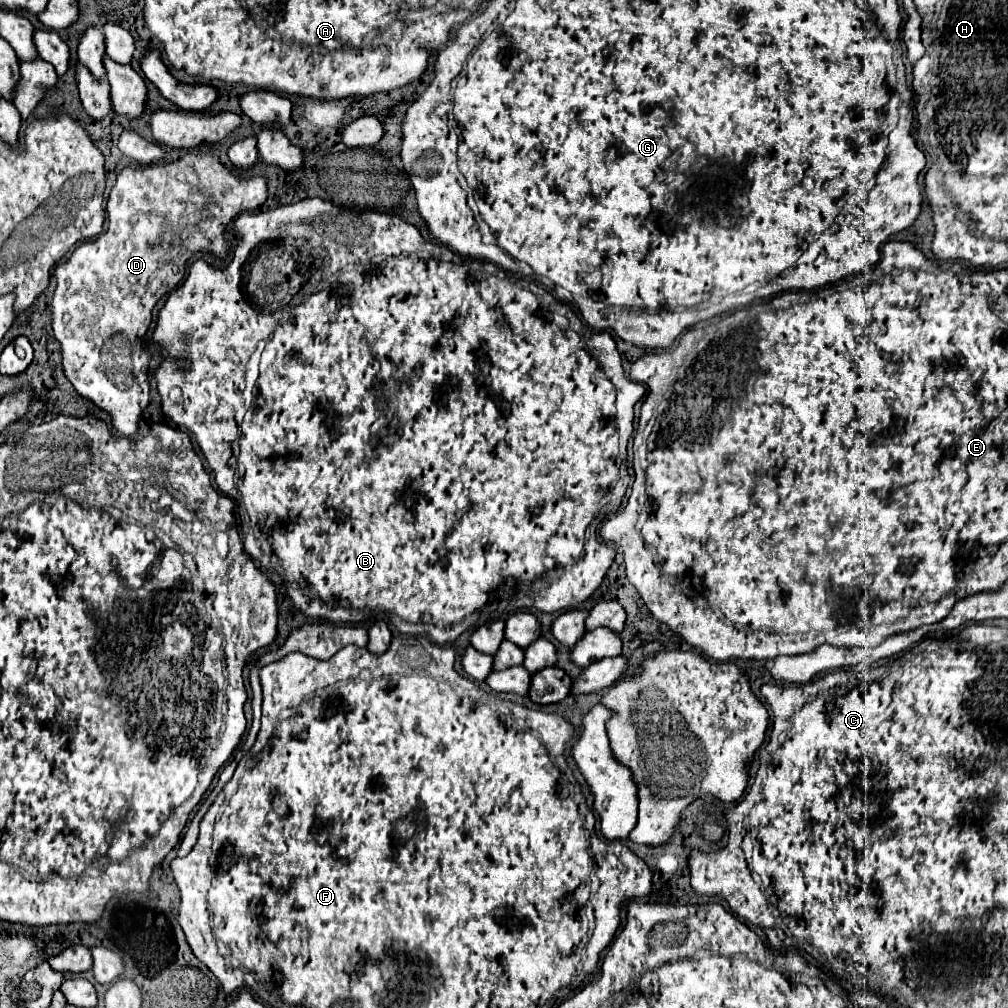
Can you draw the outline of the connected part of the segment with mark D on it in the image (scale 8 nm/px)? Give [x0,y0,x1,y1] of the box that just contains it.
[51,152,267,436]

